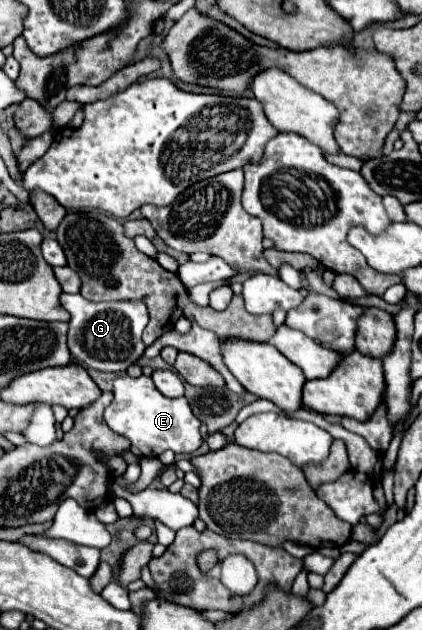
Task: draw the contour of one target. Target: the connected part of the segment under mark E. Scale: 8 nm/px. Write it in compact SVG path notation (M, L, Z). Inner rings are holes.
M117 376L113 386L115 398L105 410L105 422L111 430L125 436L133 448L139 448L143 456L159 456L165 450L173 450L175 454L191 454L201 446L201 420L191 412L185 396L175 400L163 396L147 376Z

